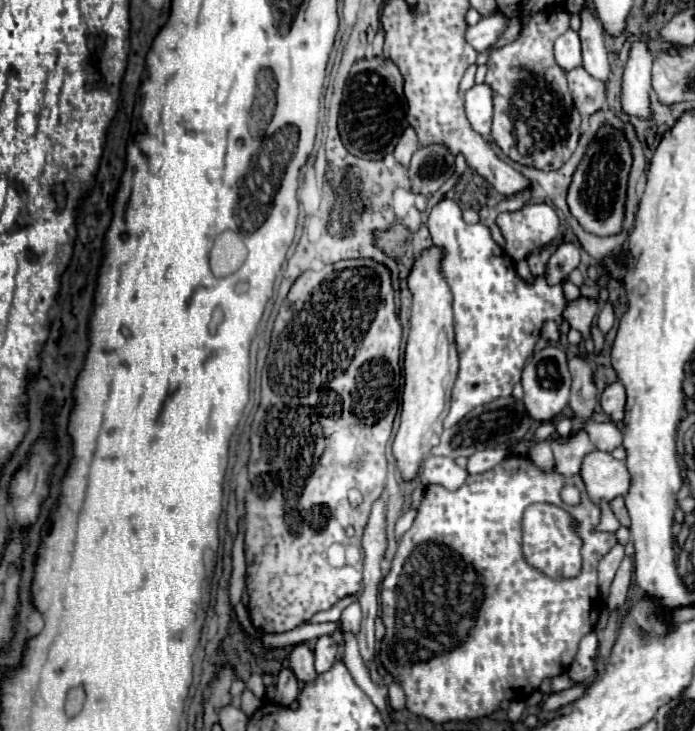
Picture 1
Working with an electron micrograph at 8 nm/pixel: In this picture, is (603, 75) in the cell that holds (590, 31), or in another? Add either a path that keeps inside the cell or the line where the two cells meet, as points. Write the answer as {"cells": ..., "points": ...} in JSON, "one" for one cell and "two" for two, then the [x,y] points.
{"cells":"one","points":[[597,53]]}

